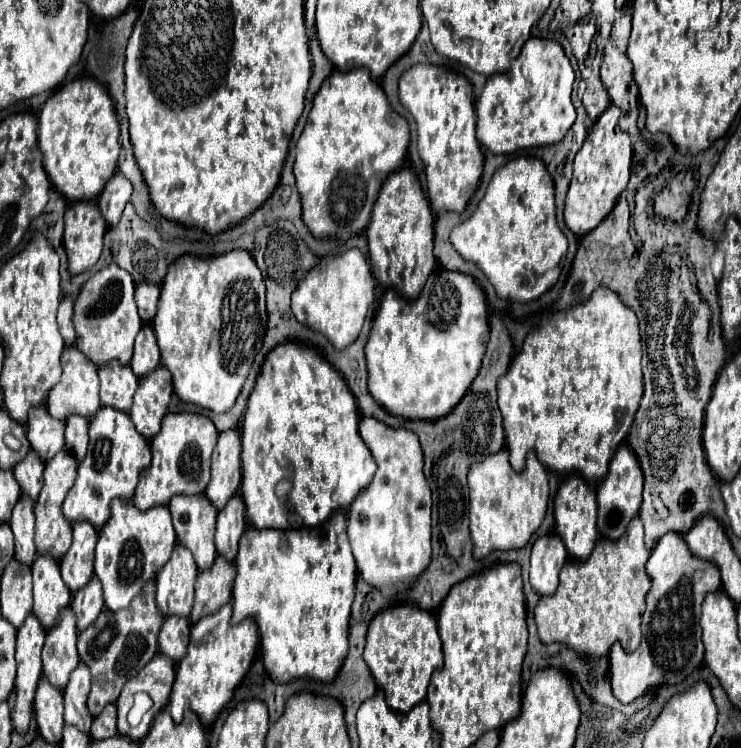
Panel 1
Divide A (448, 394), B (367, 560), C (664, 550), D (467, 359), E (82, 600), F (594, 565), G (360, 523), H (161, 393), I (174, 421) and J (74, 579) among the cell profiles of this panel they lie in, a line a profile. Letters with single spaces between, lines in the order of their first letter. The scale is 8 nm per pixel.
A D
B G
C
E
F
H
I
J

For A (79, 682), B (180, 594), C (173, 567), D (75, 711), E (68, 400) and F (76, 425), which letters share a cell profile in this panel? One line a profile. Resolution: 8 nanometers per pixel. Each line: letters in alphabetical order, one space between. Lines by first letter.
A D
B C
E
F

